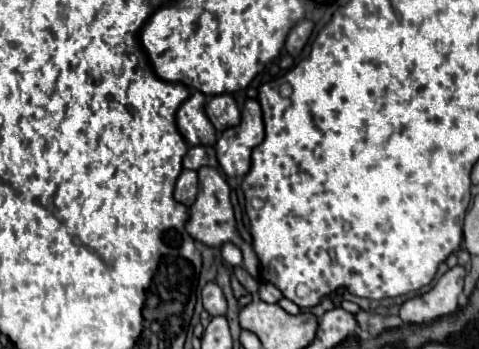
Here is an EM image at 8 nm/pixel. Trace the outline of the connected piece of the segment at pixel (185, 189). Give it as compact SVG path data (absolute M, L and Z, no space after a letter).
M182 171L178 181L176 181L176 189L174 189L174 199L178 203L182 203L184 207L190 207L196 199L198 193L198 177L196 171Z

